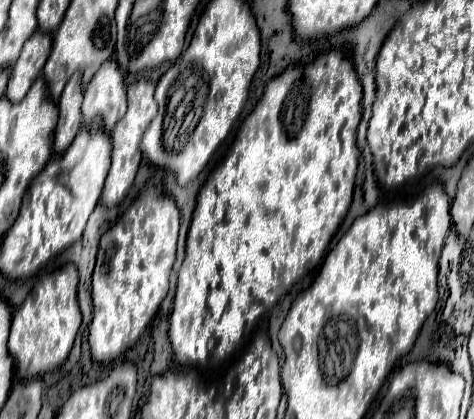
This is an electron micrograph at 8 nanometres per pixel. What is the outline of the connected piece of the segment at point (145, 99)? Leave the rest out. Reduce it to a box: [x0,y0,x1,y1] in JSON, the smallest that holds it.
[102,77,158,207]

